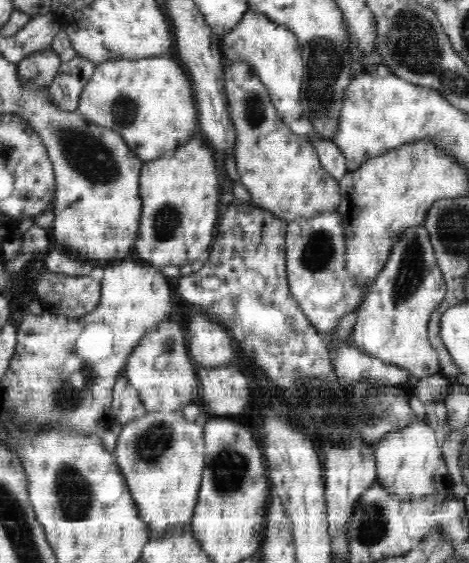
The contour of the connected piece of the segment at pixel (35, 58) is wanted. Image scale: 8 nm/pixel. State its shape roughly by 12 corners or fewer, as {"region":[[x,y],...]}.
{"region":[[52,50],[18,61],[27,84],[49,88],[61,58]]}

